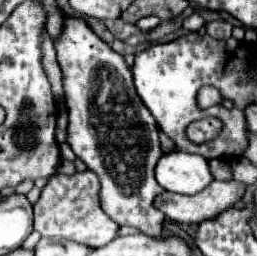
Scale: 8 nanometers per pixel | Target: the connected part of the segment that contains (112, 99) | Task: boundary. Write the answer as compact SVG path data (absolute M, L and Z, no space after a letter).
M64 18L64 32L54 48L64 74L68 144L98 176L102 210L118 226L134 226L150 238L160 238L164 214L154 208L154 198L164 192L154 178L154 166L162 156L158 124L142 106L128 64L80 18Z

